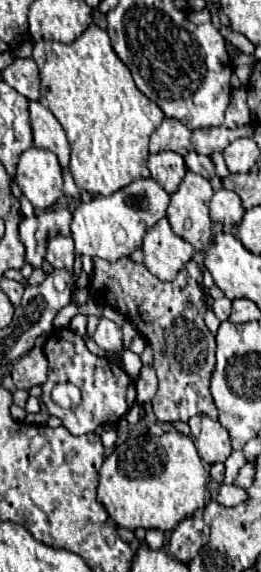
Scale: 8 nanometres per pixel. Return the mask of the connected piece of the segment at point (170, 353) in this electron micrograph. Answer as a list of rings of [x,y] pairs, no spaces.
[[[95,257],[93,263],[95,267],[93,267],[91,283],[89,283],[89,291],[93,299],[99,305],[109,305],[117,309],[119,313],[123,313],[139,329],[139,333],[147,339],[147,343],[151,345],[155,353],[155,371],[159,377],[159,387],[151,403],[153,403],[153,411],[157,419],[169,421],[169,423],[189,421],[193,415],[201,415],[201,413],[209,415],[211,419],[217,419],[217,409],[213,405],[213,397],[209,391],[209,379],[215,369],[215,335],[203,323],[207,301],[203,293],[203,283],[201,283],[203,277],[201,277],[199,265],[191,259],[173,281],[165,283],[165,281],[159,281],[155,275],[151,275],[143,263],[133,263],[129,257],[123,257],[115,263]]]

